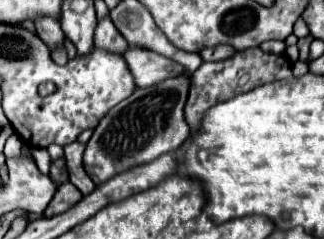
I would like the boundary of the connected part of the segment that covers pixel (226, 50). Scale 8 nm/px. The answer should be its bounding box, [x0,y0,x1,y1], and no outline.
[199,47,235,61]

